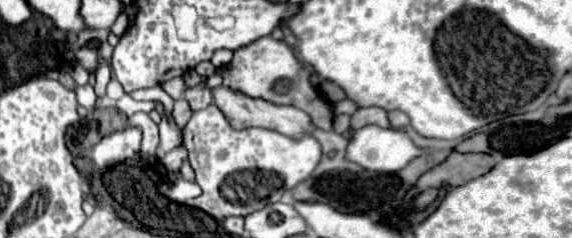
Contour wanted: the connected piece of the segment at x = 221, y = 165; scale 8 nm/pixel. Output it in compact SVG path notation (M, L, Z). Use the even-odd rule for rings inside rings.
M216 105L194 111L182 129L182 135L182 145L186 147L190 165L196 173L196 183L202 189L202 195L192 199L192 205L206 211L216 221L224 221L226 217L248 217L270 203L278 203L286 191L308 179L322 159L320 145L314 137L308 135L294 141L270 129L234 129ZM228 175L232 175L232 195L222 195L220 189Z

